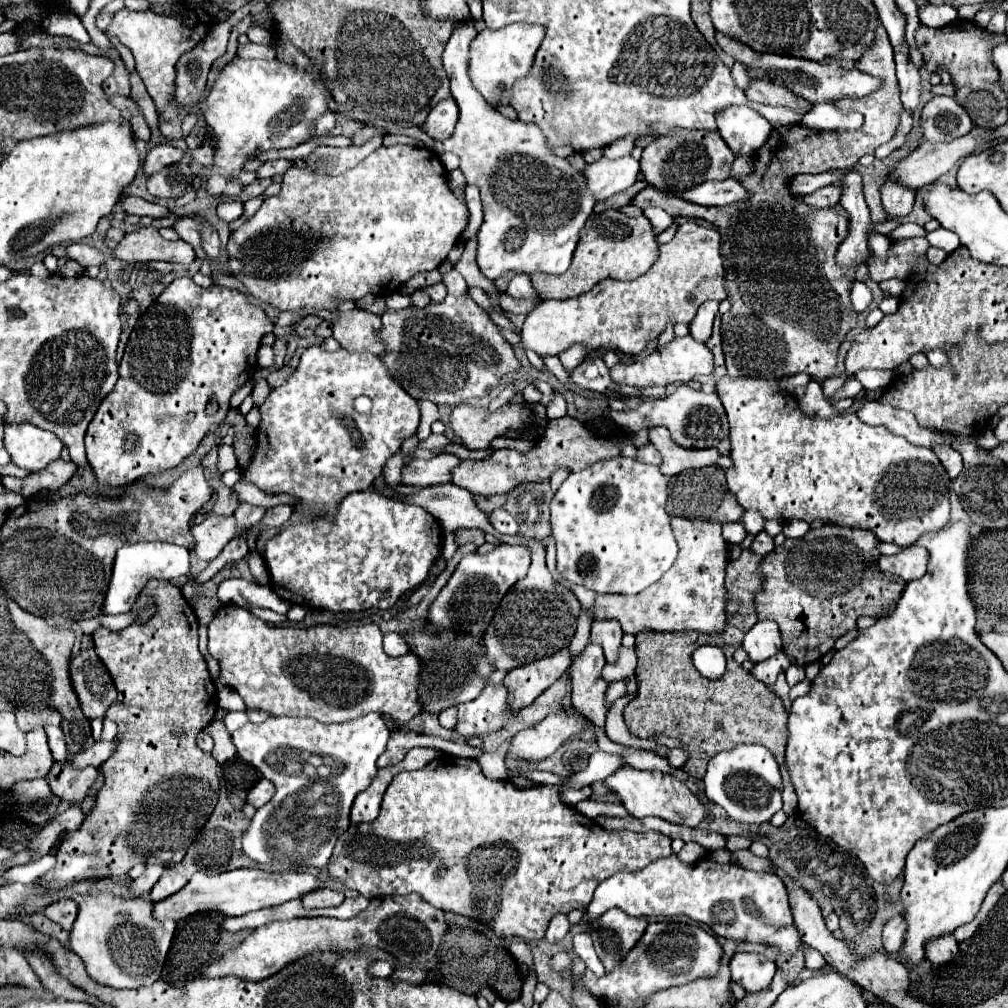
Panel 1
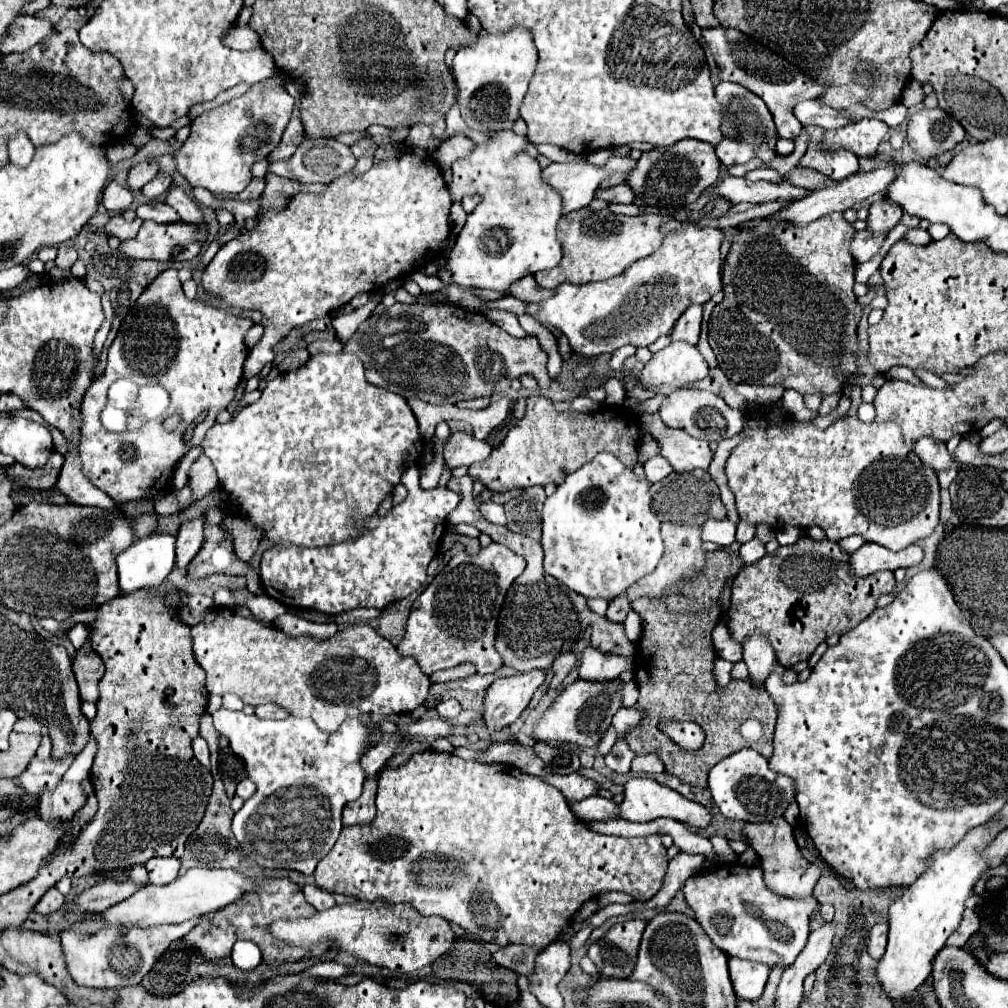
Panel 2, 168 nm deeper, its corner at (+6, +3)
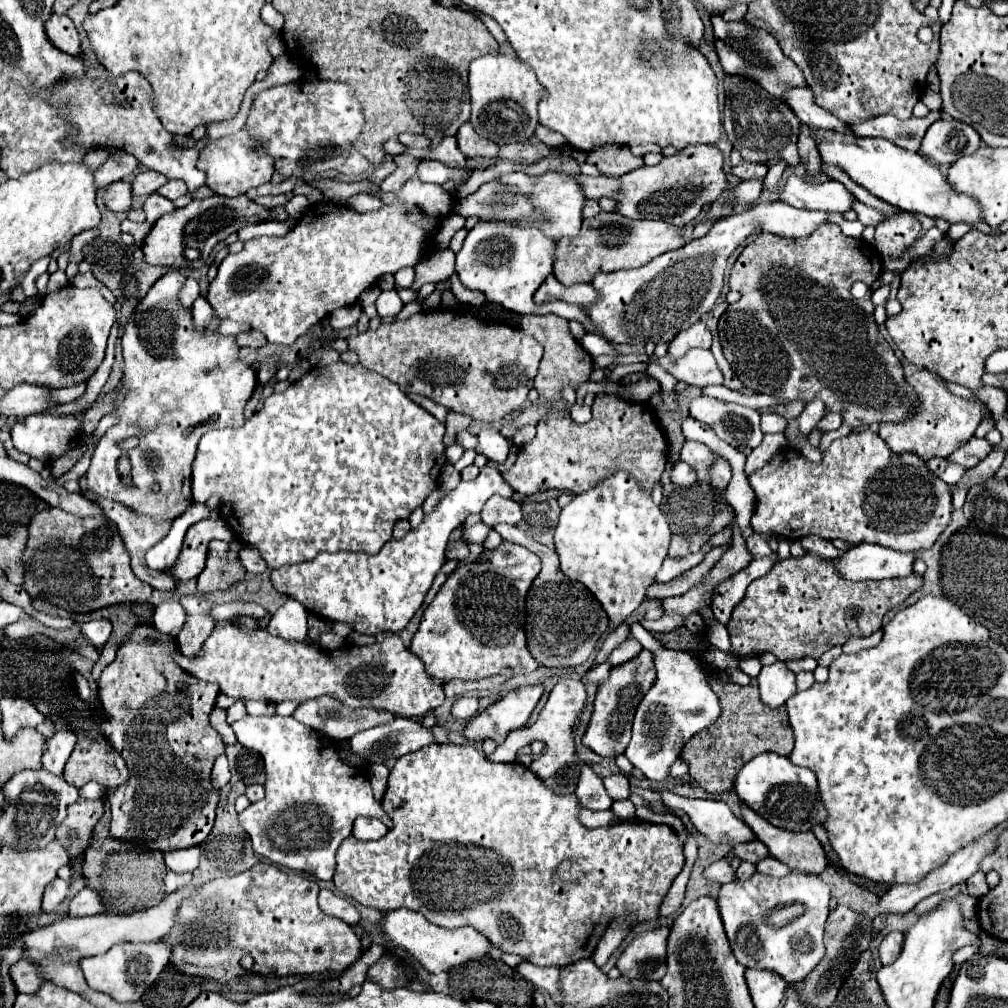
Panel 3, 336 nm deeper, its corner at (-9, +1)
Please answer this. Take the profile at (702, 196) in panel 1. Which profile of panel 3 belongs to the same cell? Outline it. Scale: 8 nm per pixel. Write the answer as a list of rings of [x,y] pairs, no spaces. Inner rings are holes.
[[[790,174],[786,184],[778,190],[778,196],[782,202],[804,210],[844,214],[852,208],[852,194],[844,188],[844,184],[836,180],[824,180],[816,184]]]

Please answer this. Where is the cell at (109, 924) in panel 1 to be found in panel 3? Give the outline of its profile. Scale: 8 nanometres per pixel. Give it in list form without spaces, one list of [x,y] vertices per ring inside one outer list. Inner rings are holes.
[[[164,940],[142,942],[142,944],[116,944],[108,952],[98,956],[88,956],[80,960],[84,978],[92,990],[110,994],[118,1002],[136,1002],[142,998],[148,986],[158,978],[170,960],[172,948]]]

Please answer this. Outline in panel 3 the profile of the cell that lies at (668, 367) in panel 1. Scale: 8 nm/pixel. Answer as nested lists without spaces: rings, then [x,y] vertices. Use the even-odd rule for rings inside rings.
[[[692,348],[682,358],[672,358],[666,354],[664,358],[658,358],[658,364],[676,380],[690,386],[704,388],[708,384],[722,384],[722,372],[718,370],[716,360],[712,352],[704,348]]]

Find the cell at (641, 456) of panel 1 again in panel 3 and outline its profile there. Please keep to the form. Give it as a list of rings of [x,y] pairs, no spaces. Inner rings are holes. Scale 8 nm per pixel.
[[[676,462],[670,474],[670,480],[676,486],[690,486],[692,482],[696,482],[696,470],[686,462]]]

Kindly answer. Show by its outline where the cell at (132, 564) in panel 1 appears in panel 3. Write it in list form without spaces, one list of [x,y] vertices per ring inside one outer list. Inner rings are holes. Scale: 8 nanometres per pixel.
[[[194,502],[182,516],[176,518],[176,522],[172,524],[170,532],[166,534],[166,538],[162,538],[156,546],[152,546],[146,552],[146,566],[152,568],[152,570],[158,570],[158,572],[170,570],[176,564],[176,560],[178,560],[178,556],[182,552],[186,530],[194,522],[200,522],[204,518],[210,518],[210,512],[212,510],[206,504]]]

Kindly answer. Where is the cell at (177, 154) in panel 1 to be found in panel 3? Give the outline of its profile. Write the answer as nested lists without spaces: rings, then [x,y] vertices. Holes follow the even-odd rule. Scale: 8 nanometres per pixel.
[[[146,170],[142,174],[136,174],[136,178],[132,182],[132,192],[134,192],[134,196],[150,196],[166,182],[168,182],[168,178],[164,174],[154,172],[154,170]]]

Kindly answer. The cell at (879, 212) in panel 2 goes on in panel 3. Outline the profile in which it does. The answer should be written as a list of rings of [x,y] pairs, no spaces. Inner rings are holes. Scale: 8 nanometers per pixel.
[[[896,212],[876,226],[876,244],[884,256],[900,256],[920,234],[920,222],[914,214]]]

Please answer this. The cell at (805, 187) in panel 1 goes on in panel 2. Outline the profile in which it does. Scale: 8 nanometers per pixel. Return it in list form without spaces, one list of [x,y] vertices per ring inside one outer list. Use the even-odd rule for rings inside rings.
[[[757,168],[757,170],[751,170],[745,174],[747,180],[771,180],[771,182],[781,182],[783,176],[771,168]]]

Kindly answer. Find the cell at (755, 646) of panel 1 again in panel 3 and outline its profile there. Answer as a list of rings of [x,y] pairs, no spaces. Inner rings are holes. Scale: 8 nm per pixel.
[[[784,662],[762,666],[762,672],[758,676],[758,688],[762,702],[772,708],[778,708],[786,704],[786,700],[792,694],[796,694],[794,672],[790,672],[790,668]]]

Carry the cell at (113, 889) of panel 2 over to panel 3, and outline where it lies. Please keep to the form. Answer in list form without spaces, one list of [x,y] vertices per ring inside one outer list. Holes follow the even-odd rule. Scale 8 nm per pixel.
[[[92,888],[80,890],[72,902],[70,902],[70,916],[90,916],[90,914],[100,914],[104,910],[104,904],[100,902],[100,896]]]

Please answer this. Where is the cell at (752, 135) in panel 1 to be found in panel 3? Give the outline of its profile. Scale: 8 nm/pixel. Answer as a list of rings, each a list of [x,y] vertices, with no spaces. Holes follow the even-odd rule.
[[[742,160],[738,166],[732,168],[732,174],[742,178],[742,180],[748,180],[748,178],[764,178],[768,172],[766,164],[758,164],[758,162],[746,162]]]

